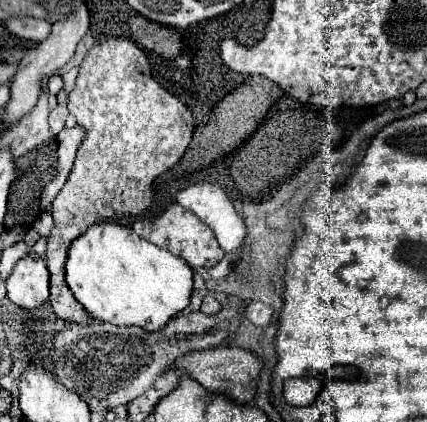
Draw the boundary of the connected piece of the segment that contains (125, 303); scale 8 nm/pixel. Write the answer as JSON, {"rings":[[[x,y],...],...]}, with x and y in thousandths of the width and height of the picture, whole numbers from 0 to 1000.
{"rings":[[[227,528],[176,566],[152,637],[162,685],[218,756],[330,775],[349,789],[363,789],[429,737],[452,694],[452,637],[438,618],[274,528]]]}

